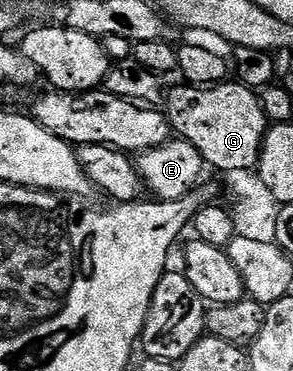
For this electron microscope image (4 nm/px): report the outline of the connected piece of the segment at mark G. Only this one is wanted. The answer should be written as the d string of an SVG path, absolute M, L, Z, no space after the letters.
M222 81L214 86L180 86L167 95L170 128L180 138L195 145L210 168L218 167L221 173L254 170L258 166L267 130L258 92L236 81Z

